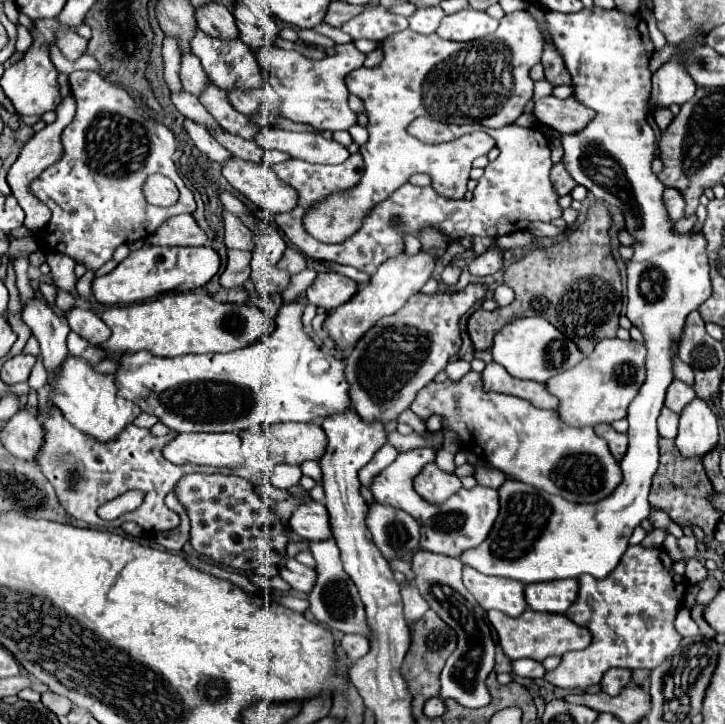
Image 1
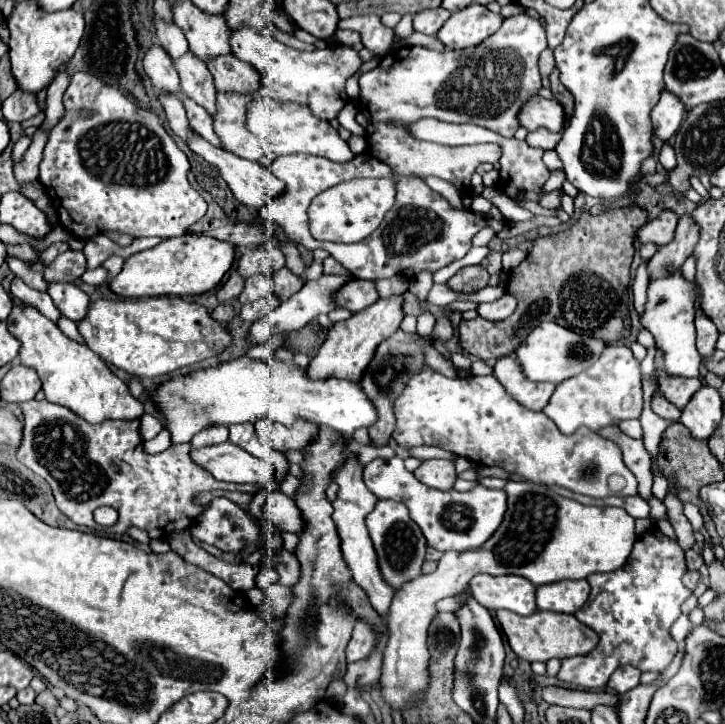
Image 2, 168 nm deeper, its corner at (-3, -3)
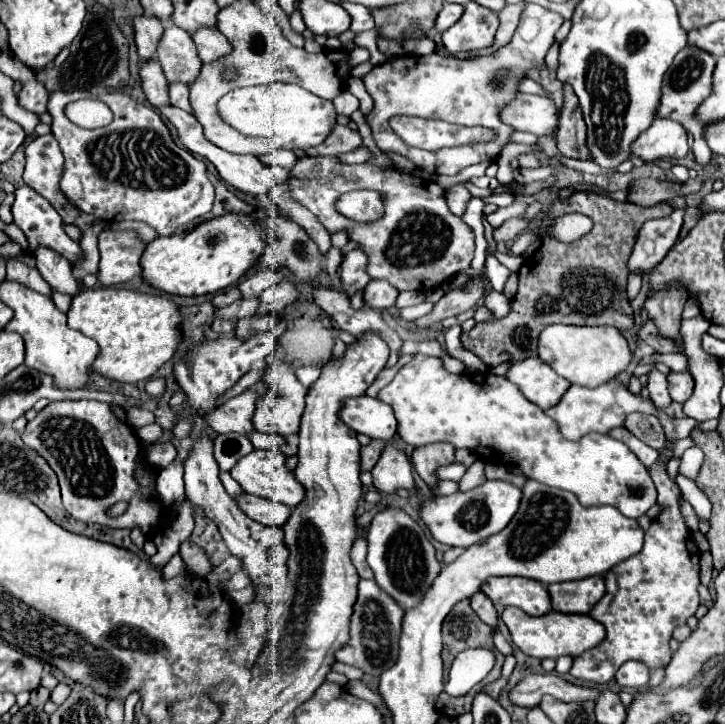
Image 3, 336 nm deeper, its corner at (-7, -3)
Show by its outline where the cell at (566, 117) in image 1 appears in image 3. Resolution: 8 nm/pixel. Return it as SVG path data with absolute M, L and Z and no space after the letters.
M516 93L516 97L500 109L500 121L516 131L544 137L556 127L556 105L542 95Z

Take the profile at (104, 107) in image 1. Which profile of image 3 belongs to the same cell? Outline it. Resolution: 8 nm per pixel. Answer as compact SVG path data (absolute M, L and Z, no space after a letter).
M54 91L48 103L48 113L54 119L52 135L60 143L60 149L66 159L60 189L72 203L76 203L78 209L82 209L84 213L92 213L102 221L144 221L152 225L158 235L172 235L178 227L190 223L200 215L206 215L212 209L214 185L208 179L208 169L204 161L196 159L190 151L178 147L172 141L170 131L154 109L132 101L126 93L112 91L104 97L104 103L114 113L114 121L102 129L82 129L70 123L68 117L64 117L64 107L70 101L84 99L88 95L90 93L84 91Z

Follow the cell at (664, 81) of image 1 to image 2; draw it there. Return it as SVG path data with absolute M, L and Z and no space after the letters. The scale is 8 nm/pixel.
M662 89L658 105L652 109L652 125L654 133L662 139L668 141L680 127L684 119L684 103L680 101L678 95L670 93L668 89Z

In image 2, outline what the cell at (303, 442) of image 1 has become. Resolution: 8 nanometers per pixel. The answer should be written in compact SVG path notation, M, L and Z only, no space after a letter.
M256 421L254 425L260 441L266 441L280 453L286 453L290 449L302 451L306 449L306 445L314 443L318 435L316 425L308 425L304 421L296 421L296 425L292 427L284 427L274 421Z

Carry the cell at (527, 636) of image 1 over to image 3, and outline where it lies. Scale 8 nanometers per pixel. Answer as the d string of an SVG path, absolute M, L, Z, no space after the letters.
M506 607L502 619L504 619L504 623L512 635L514 645L520 651L524 651L526 655L538 657L538 659L546 659L546 657L558 659L562 655L576 657L576 655L596 647L606 637L604 625L594 621L590 615L566 615L566 613L552 611L552 613L542 615L542 617L530 617L518 607Z

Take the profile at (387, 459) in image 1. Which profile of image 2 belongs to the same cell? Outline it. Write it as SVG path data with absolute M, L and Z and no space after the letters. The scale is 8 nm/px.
M380 499L374 511L366 517L366 525L370 531L370 539L374 543L374 549L378 553L380 571L394 589L398 589L404 581L410 581L412 577L420 575L420 567L426 555L426 541L420 527L410 519L408 507L404 503Z

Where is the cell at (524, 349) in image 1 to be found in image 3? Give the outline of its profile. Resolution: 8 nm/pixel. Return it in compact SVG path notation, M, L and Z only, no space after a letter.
M550 325L540 335L540 359L552 365L556 373L560 373L564 379L584 385L584 387L596 387L602 385L614 377L618 377L632 361L632 351L628 347L628 341L624 335L610 325Z

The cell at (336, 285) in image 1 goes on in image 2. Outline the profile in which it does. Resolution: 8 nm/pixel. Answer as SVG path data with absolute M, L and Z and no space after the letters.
M352 279L352 281L344 283L340 289L336 289L332 299L338 305L338 309L348 309L350 313L356 313L356 311L362 311L364 307L368 307L372 301L376 301L378 293L376 293L376 287L372 281Z

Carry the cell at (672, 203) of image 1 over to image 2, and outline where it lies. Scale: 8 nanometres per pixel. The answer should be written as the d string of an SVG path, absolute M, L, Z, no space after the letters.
M664 209L658 217L648 221L640 231L640 243L656 243L656 245L666 245L674 239L674 229L678 223L678 215L672 209Z

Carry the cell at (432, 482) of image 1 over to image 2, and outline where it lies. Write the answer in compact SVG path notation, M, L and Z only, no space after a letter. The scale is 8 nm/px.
M450 459L422 461L422 465L414 471L414 475L426 487L440 489L440 491L450 491L450 489L454 489L454 483L456 483L454 461L450 461Z

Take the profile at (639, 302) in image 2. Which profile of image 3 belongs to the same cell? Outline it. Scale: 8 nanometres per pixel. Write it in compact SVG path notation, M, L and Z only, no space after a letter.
M688 371L668 373L668 391L672 401L684 403L692 395L692 375Z

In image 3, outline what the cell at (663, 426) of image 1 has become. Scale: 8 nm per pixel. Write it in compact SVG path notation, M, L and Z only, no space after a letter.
M650 369L648 371L648 385L646 389L650 391L650 399L656 407L668 407L672 403L670 395L668 395L668 381L666 375L660 373L658 369Z

